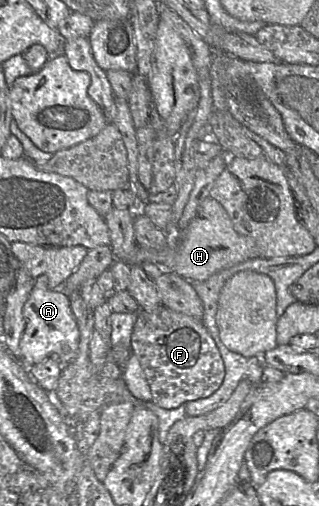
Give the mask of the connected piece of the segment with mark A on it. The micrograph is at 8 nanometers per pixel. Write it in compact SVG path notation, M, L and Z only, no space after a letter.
M44 275L34 279L33 289L23 307L23 318L25 327L19 351L26 369L46 358L56 359L61 364L68 364L76 358L80 332L71 310L70 300L62 291L49 289Z

